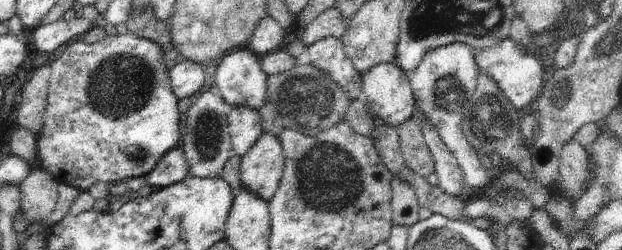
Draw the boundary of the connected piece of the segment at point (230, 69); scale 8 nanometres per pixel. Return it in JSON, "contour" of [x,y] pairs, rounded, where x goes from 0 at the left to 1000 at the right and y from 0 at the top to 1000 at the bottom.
{"contour":[[[379,196],[349,248],[346,360],[375,428],[415,444],[429,404],[429,312],[412,216]]]}

